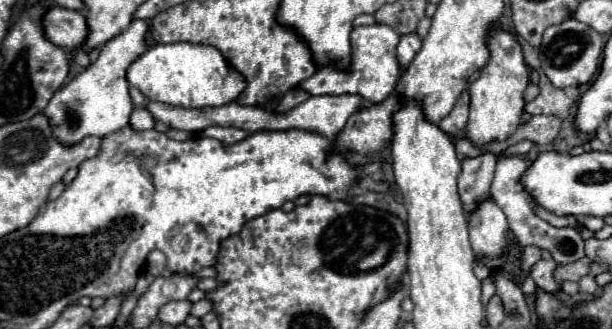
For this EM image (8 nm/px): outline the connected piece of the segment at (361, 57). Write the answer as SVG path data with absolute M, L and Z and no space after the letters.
M367 25L367 27L355 27L351 31L351 59L349 59L349 67L347 69L337 69L335 65L321 65L313 77L309 77L307 81L301 83L301 87L305 91L309 91L311 95L361 95L365 101L369 103L381 103L387 95L391 95L395 91L395 85L401 77L401 65L397 61L397 43L399 43L399 35L389 27L389 25Z

